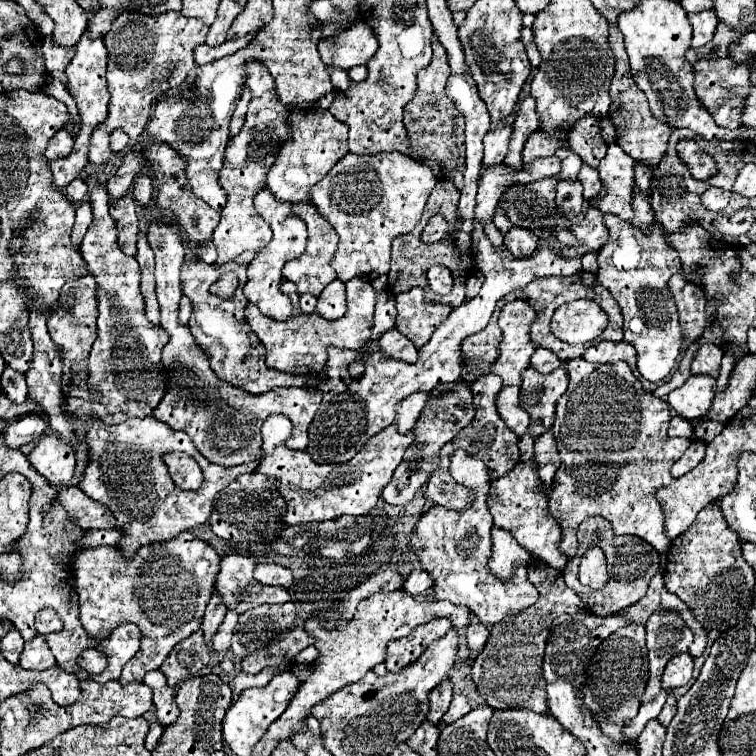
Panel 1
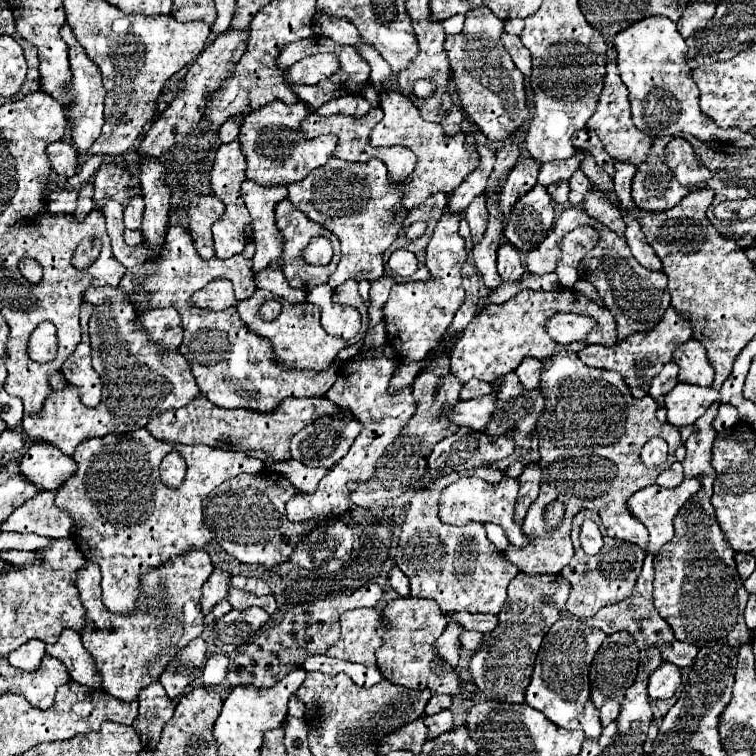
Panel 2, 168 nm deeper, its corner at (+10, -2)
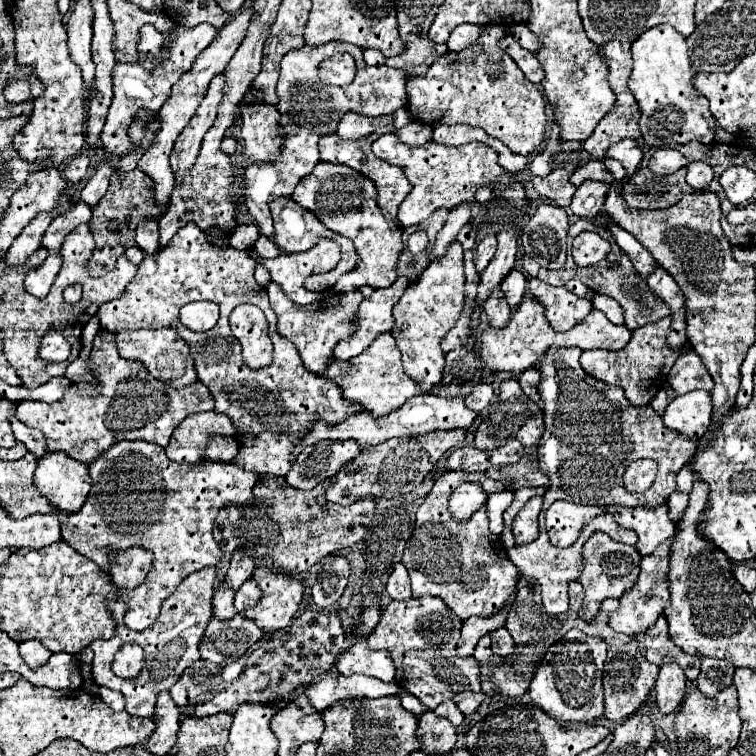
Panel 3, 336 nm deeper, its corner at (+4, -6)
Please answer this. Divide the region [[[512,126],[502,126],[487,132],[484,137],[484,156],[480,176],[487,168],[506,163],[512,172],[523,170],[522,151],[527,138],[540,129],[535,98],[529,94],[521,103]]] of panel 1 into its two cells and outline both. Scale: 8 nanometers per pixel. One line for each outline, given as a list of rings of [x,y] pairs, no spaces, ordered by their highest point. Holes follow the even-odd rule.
[[[529,94],[521,103],[517,117],[512,125],[512,134],[508,143],[507,156],[504,157],[504,163],[512,172],[523,170],[522,151],[527,138],[540,129],[540,119],[536,112],[535,98]]]
[[[502,126],[487,132],[484,137],[484,156],[480,176],[486,173],[487,168],[494,168],[495,165],[502,164],[507,156],[508,143],[512,134],[512,126]]]

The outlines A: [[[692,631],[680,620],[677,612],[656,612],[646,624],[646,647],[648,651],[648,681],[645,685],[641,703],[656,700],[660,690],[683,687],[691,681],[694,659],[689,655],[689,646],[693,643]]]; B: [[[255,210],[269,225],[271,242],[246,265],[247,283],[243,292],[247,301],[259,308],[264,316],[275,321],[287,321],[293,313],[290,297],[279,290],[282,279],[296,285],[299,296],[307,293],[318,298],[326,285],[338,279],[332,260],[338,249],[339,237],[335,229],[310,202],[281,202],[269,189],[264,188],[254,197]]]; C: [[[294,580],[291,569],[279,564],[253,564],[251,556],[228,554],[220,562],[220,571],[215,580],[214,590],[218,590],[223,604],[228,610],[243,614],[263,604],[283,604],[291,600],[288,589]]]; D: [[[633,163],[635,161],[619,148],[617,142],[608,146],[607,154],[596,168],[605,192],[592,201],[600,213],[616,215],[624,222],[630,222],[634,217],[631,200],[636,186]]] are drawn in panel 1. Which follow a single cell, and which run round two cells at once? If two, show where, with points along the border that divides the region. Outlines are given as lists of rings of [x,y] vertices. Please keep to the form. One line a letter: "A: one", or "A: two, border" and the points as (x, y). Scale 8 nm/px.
A: two, border (687, 652), (675, 654), (666, 663), (660, 678), (661, 689)
B: two, border (292, 204), (292, 212), (306, 228), (306, 242), (302, 251), (281, 269), (283, 278)
C: two, border (253, 564), (251, 570), (253, 578), (262, 584), (278, 585), (287, 589)
D: one

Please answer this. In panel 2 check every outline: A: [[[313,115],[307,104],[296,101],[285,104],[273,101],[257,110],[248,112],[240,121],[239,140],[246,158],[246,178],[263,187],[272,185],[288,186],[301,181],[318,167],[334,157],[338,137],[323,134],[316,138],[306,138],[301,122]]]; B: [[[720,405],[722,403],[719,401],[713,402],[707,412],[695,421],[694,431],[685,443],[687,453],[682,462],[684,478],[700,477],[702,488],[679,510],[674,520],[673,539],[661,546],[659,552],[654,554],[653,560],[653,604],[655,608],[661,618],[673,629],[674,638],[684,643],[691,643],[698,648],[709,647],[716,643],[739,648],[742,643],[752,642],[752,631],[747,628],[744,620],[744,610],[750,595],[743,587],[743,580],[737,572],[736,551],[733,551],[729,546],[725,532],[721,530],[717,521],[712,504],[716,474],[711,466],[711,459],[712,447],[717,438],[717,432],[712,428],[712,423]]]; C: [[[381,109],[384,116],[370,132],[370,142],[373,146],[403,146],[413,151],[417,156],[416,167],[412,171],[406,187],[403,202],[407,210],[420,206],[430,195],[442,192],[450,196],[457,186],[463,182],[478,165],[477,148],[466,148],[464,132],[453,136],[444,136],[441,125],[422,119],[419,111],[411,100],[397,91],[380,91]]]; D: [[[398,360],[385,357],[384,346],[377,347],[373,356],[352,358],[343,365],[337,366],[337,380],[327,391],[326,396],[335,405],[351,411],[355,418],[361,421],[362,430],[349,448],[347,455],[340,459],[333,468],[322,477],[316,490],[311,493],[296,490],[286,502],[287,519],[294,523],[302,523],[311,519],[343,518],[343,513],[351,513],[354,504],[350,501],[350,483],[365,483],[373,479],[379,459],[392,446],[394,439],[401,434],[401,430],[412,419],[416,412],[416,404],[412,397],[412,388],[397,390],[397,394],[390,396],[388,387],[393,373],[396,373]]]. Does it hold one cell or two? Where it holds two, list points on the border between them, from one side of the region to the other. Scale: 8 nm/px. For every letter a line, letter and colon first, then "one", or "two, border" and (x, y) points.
A: one
B: one
C: one
D: one

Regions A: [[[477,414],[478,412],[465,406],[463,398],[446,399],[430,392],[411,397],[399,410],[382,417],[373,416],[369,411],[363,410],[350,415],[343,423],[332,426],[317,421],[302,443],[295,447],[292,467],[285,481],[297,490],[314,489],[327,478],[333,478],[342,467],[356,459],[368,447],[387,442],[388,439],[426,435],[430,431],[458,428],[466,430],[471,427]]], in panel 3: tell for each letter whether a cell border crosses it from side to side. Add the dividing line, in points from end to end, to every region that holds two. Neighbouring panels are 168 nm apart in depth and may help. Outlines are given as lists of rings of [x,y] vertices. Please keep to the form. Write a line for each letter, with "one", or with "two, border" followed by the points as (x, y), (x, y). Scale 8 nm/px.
A: two, border (360, 451), (353, 439), (324, 439), (319, 443), (306, 446), (294, 457)

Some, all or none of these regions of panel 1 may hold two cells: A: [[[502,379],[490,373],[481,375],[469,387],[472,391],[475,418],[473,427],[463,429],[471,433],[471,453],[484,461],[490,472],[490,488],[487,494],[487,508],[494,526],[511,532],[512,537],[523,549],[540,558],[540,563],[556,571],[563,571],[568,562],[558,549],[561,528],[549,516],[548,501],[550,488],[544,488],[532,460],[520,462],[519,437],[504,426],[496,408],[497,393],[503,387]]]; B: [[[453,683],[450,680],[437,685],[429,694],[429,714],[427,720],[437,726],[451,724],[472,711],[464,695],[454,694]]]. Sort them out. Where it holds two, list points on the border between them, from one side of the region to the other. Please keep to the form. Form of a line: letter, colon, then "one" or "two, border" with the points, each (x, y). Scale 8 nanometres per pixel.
A: two, border (519, 461), (505, 475), (490, 480)
B: two, border (454, 694), (441, 717), (441, 724)

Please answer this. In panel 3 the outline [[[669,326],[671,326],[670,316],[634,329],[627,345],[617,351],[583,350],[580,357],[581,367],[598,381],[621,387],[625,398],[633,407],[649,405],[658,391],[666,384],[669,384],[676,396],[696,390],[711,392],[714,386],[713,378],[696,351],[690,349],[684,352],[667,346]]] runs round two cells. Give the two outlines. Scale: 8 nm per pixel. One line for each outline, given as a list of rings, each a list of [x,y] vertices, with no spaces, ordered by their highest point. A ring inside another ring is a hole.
[[[664,317],[634,329],[627,345],[617,351],[602,349],[583,350],[581,367],[598,381],[617,385],[624,391],[625,398],[633,407],[643,407],[651,403],[658,391],[666,385],[666,379],[681,351],[667,346],[667,329],[671,326],[671,317]]]
[[[693,349],[681,351],[667,376],[666,384],[669,384],[676,396],[696,390],[711,392],[714,386],[711,374]]]

